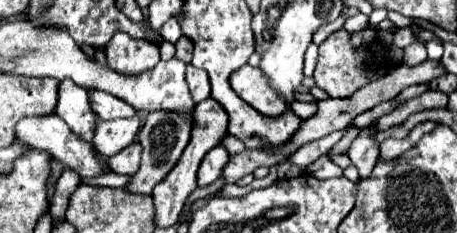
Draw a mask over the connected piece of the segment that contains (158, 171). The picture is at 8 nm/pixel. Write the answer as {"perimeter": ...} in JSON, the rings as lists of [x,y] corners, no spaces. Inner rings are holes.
{"perimeter":[[[151,111],[145,117],[145,123],[139,131],[139,143],[143,147],[143,157],[141,157],[141,167],[139,171],[131,177],[129,181],[129,191],[131,193],[151,193],[153,187],[175,167],[179,161],[187,141],[189,141],[189,131],[191,131],[191,121],[187,115],[181,115],[179,111]]]}

